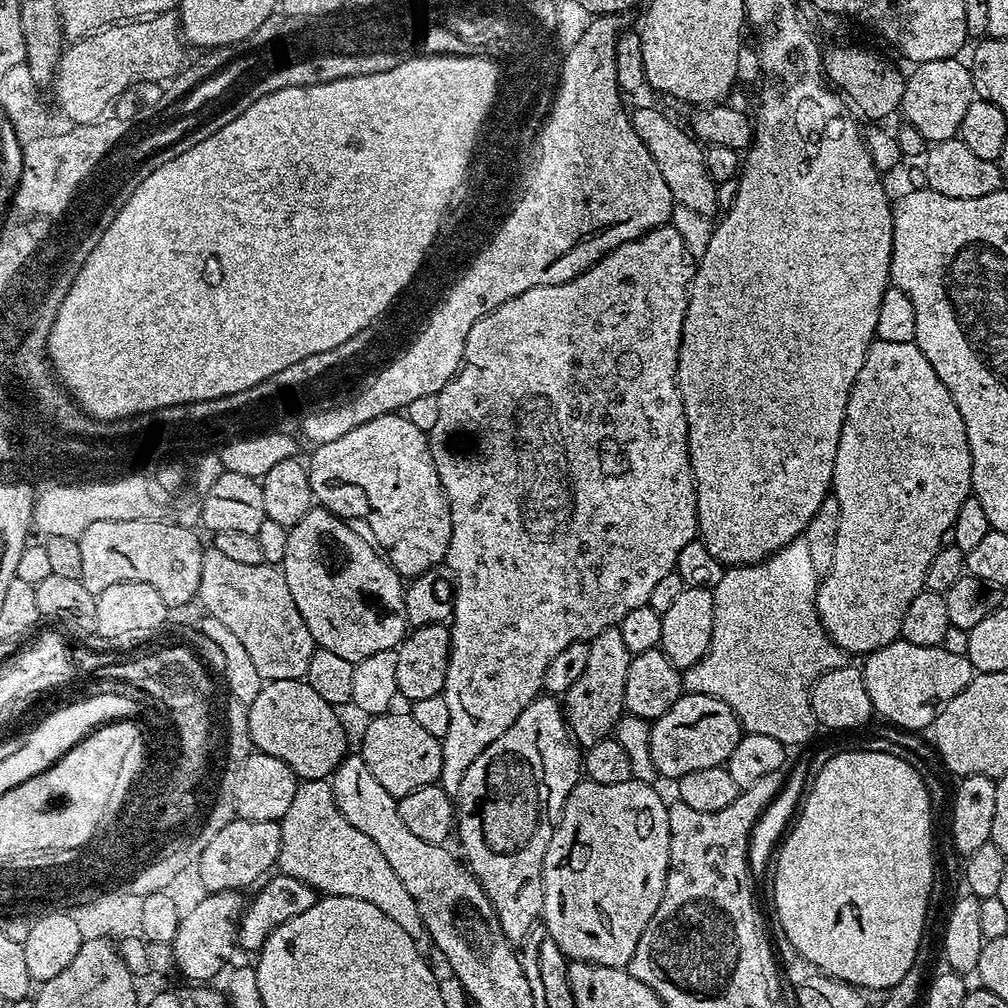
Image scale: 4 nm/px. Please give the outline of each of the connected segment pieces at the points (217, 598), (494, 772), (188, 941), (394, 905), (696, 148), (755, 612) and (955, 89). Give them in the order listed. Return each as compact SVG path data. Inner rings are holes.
M209 547L202 558L198 604L238 637L258 669L261 681L303 680L318 645L302 614L298 614L298 606L294 606L294 594L290 594L286 578L283 574L272 576L272 572L273 565L245 566L226 558L216 547Z
M541 694L530 702L530 706L526 706L526 710L522 710L522 714L518 714L518 718L514 718L514 726L510 726L510 730L506 730L506 734L502 734L502 738L494 738L494 742L490 742L490 746L486 746L486 750L482 750L482 754L478 754L478 758L474 758L474 762L470 762L470 766L466 770L466 778L462 778L462 786L459 792L455 793L454 816L458 821L458 832L460 828L460 844L464 847L463 859L466 861L468 869L476 876L476 881L482 886L482 890L486 890L486 898L490 898L492 908L498 914L502 934L506 934L506 938L514 946L520 946L520 943L531 934L532 927L541 923L544 914L544 859L546 850L550 846L550 838L556 829L554 817L564 808L566 798L581 779L582 752L576 741L570 738L568 722L564 719L561 701L555 695Z
M210 892L201 897L189 912L187 909L181 915L171 943L171 963L175 971L177 968L188 982L212 982L220 971L225 971L224 963L238 948L236 925L246 903L240 892Z
M327 779L300 780L296 785L294 802L290 802L290 810L286 810L278 823L278 868L283 875L306 882L324 896L362 898L370 902L370 906L378 906L386 918L394 918L394 922L410 934L421 952L428 954L433 951L432 939L424 929L414 898L410 898L406 886L398 882L398 874L390 870L390 862L386 862L382 850L378 850L362 830L350 826L350 822L342 818L342 810L338 810L334 802L332 786Z
M656 108L631 109L632 125L642 138L644 145L650 150L654 162L658 162L658 170L662 178L666 178L666 186L670 186L670 194L676 204L690 206L690 210L698 210L698 214L706 217L717 211L715 180L710 178L710 170L706 170L704 148L695 136L684 132L668 116L663 116Z
M803 538L792 540L774 555L757 564L725 567L722 582L712 589L714 630L708 653L693 668L683 669L684 692L710 694L734 710L744 732L767 734L786 746L804 744L818 732L812 709L812 687L816 679L830 670L845 667L846 653L835 644L822 626L816 609L818 574L814 570L810 549Z
M960 58L931 60L916 64L913 72L907 73L900 112L908 119L909 126L927 142L953 139L959 133L966 109L976 96L972 85L972 69L962 61Z

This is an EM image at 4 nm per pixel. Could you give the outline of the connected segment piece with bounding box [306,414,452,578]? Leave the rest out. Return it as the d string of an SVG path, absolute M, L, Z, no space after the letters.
M389 414L370 418L370 422L362 422L362 426L354 426L350 434L342 434L342 438L335 442L315 445L313 452L316 453L313 454L312 461L307 461L306 467L315 503L327 508L329 512L339 513L340 484L357 488L364 495L365 502L372 507L373 514L380 519L368 524L372 531L371 539L383 549L388 563L401 578L411 578L419 572L430 570L436 564L445 563L452 529L450 506L438 478L434 458L430 454L427 432L418 430L418 426L414 426L404 414Z

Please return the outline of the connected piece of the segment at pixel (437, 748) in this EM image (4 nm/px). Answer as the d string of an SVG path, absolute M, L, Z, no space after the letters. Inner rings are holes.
M389 710L383 716L374 716L367 721L364 737L360 740L358 755L366 762L370 774L394 797L402 797L422 786L437 783L442 770L442 746L434 734L418 726L407 711Z

